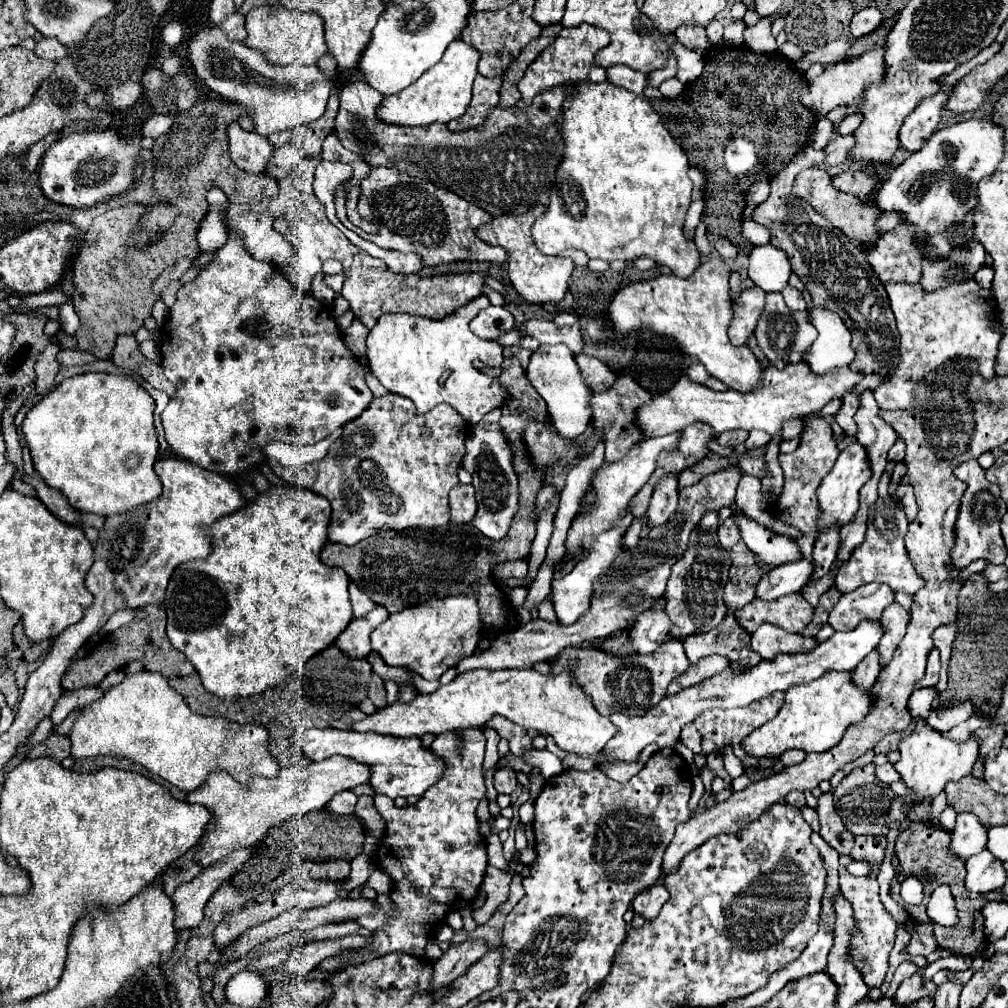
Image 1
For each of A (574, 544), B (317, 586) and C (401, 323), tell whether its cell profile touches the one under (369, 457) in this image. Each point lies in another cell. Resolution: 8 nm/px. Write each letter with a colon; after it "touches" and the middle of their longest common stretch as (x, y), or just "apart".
A: apart
B: touches (321, 496)
C: touches (432, 408)

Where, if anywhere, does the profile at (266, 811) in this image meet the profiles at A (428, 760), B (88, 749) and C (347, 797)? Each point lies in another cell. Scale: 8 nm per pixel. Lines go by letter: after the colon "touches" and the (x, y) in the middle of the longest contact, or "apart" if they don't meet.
A: touches (349, 758)
B: touches (234, 778)
C: touches (333, 796)

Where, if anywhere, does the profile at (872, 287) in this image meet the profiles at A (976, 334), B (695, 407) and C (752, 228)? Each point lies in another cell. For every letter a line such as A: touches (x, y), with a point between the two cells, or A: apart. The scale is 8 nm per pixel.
A: touches (898, 336)
B: touches (856, 371)
C: touches (764, 226)

